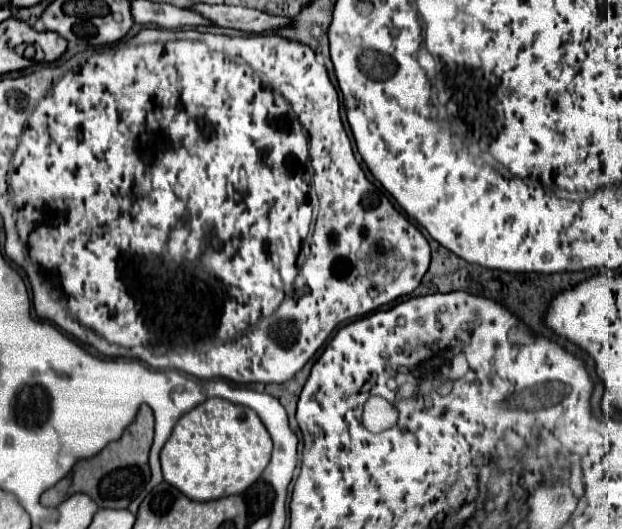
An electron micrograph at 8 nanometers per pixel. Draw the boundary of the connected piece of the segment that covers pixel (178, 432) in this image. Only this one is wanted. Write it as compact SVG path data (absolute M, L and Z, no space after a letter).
M209 398L191 412L187 412L171 432L171 438L161 450L161 468L165 482L173 484L191 500L217 500L245 492L253 482L259 480L261 472L271 460L273 442L263 426L261 418L247 406L233 404L223 398Z

